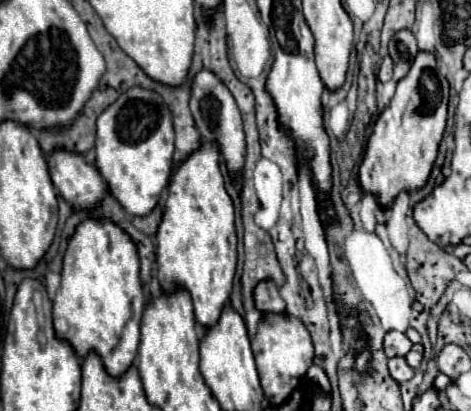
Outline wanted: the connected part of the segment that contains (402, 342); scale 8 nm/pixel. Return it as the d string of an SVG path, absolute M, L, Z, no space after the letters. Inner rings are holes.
M388 332L386 338L384 338L384 350L386 350L386 356L388 358L394 358L394 356L406 356L412 348L412 342L408 340L408 336L404 332Z

